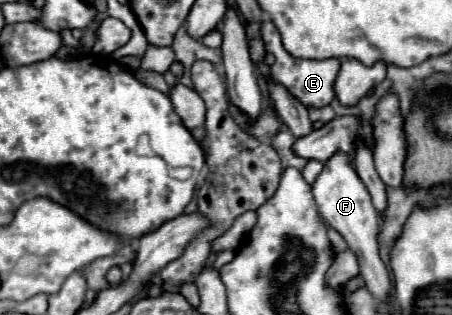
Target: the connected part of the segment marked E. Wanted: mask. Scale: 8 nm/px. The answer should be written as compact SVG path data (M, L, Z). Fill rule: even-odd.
M264 18L260 26L260 38L264 42L264 48L268 54L274 56L274 64L270 66L270 80L276 84L286 86L294 98L298 98L306 108L324 108L334 100L334 80L340 70L340 60L338 58L328 58L328 60L300 60L290 56L280 40L280 34L274 26L272 20Z

